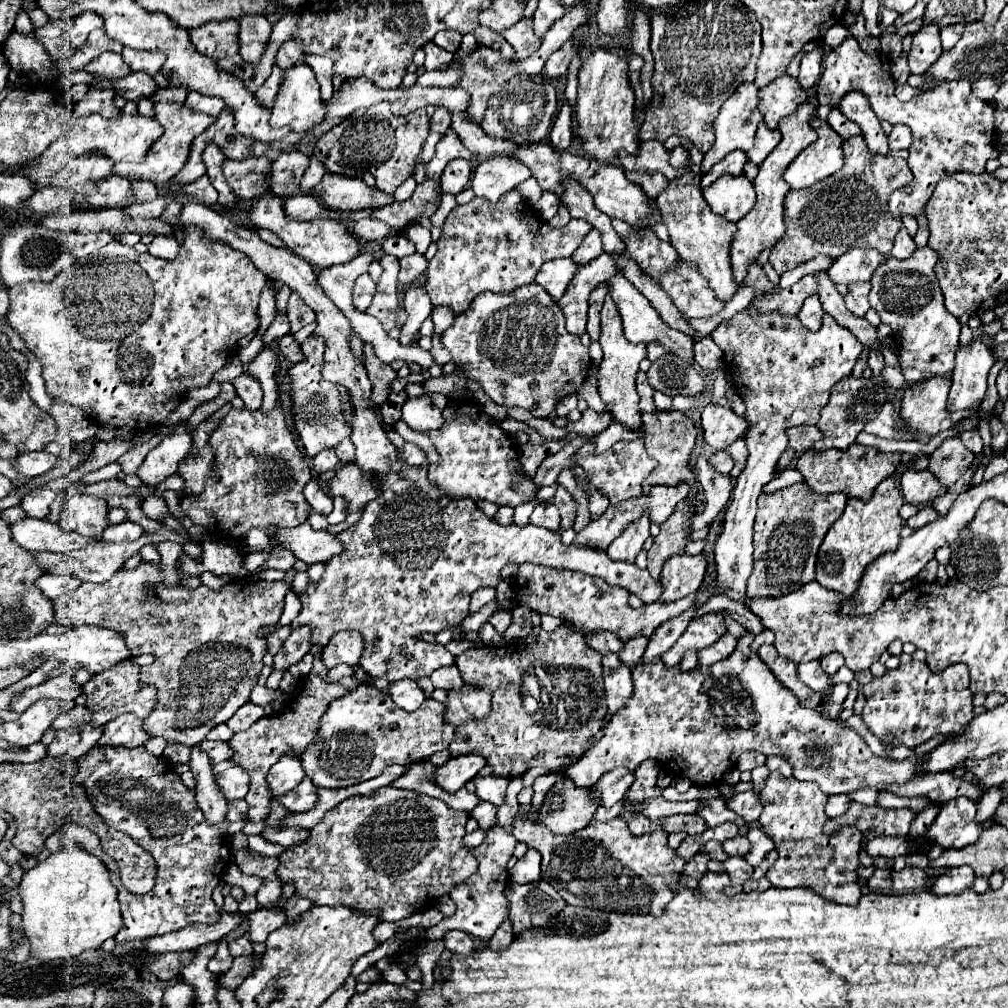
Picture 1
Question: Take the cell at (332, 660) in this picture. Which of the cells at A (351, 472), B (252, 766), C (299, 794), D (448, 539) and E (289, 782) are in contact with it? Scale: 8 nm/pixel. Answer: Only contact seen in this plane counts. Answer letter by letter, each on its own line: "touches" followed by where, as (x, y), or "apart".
A: apart
B: touches (323, 663)
C: apart
D: touches (351, 629)
E: apart

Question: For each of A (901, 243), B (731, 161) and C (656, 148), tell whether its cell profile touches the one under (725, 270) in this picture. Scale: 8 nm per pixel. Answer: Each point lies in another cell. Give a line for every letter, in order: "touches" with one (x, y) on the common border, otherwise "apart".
A: apart
B: touches (700, 182)
C: touches (677, 176)

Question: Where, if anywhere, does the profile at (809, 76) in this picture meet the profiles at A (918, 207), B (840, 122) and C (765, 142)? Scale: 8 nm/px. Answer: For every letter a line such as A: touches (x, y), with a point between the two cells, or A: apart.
A: touches (821, 70)
B: apart
C: apart

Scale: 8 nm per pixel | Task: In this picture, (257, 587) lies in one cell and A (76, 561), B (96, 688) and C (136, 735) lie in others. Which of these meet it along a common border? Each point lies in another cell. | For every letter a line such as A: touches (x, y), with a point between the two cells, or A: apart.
A: touches (97, 582)
B: touches (156, 692)
C: touches (145, 730)

